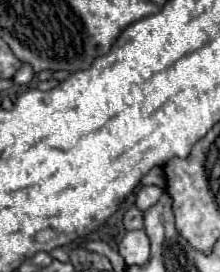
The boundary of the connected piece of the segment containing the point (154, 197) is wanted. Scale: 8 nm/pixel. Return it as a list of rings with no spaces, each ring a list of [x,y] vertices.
[[[140,187],[138,195],[136,195],[136,207],[140,211],[146,211],[160,199],[160,195],[162,195],[160,187]]]

